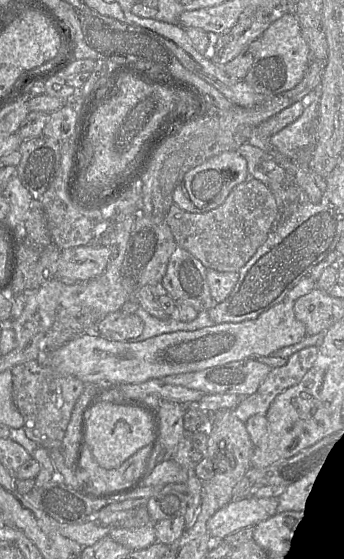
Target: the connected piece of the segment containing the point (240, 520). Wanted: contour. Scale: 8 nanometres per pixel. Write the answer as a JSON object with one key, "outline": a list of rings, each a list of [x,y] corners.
{"outline":[[[253,495],[241,500],[231,500],[208,521],[207,528],[213,541],[222,541],[229,534],[258,523],[278,513],[279,499],[257,498]]]}

